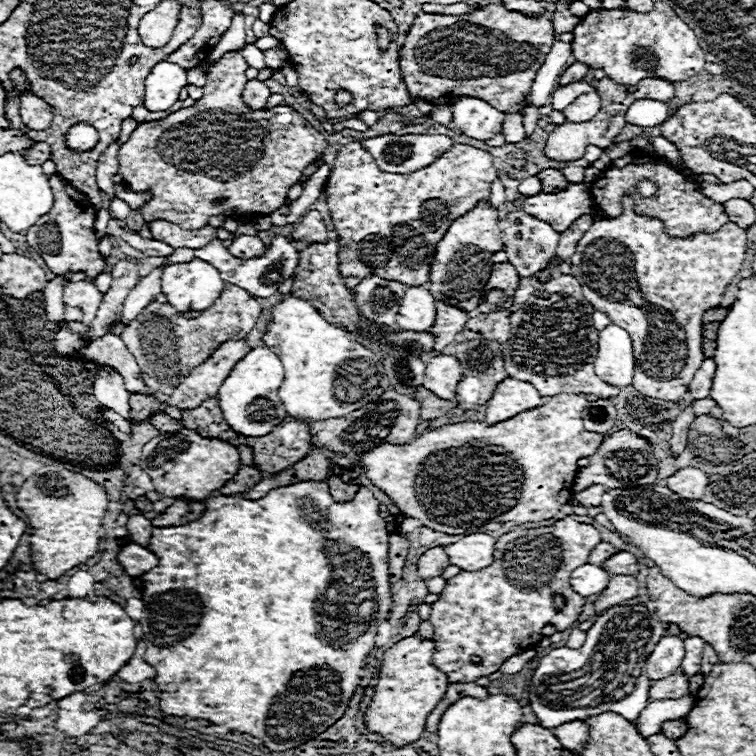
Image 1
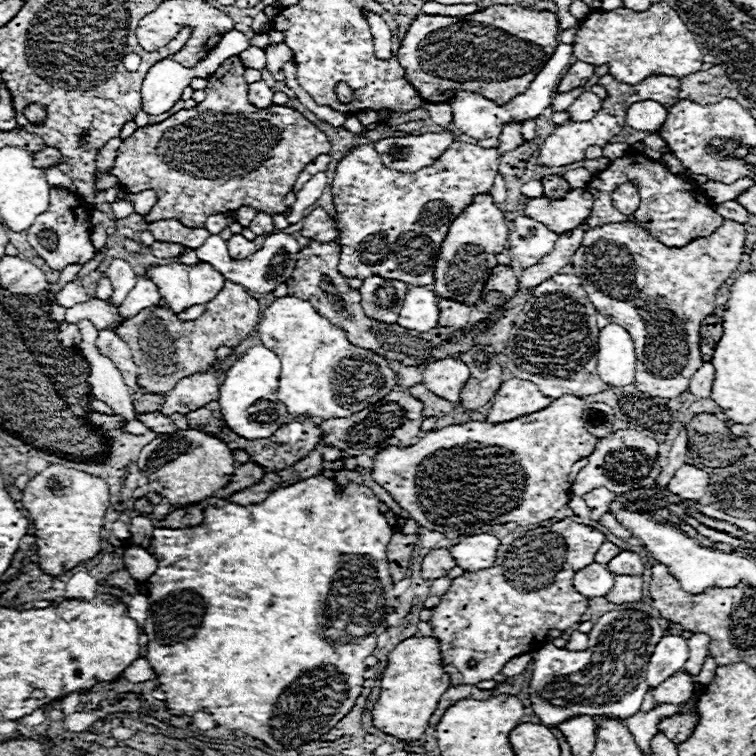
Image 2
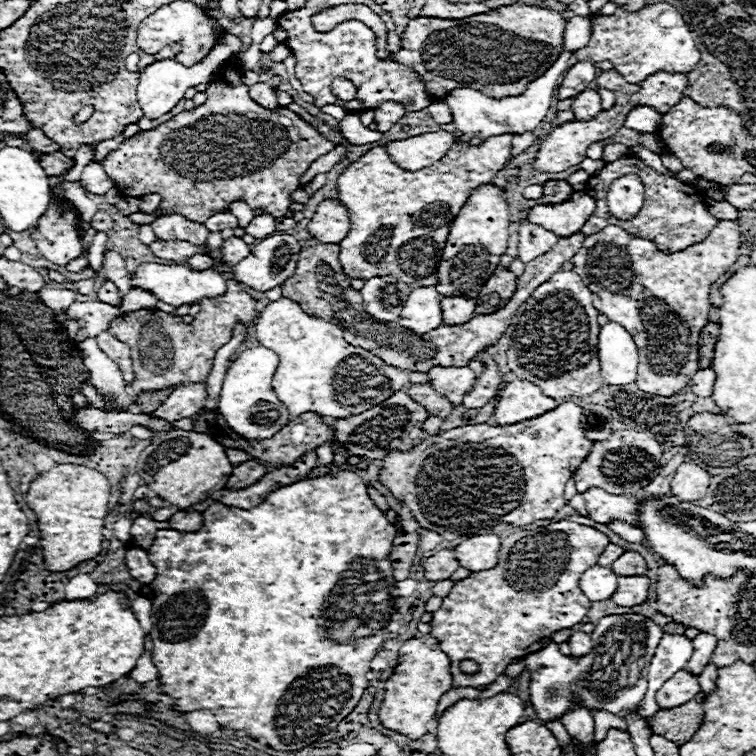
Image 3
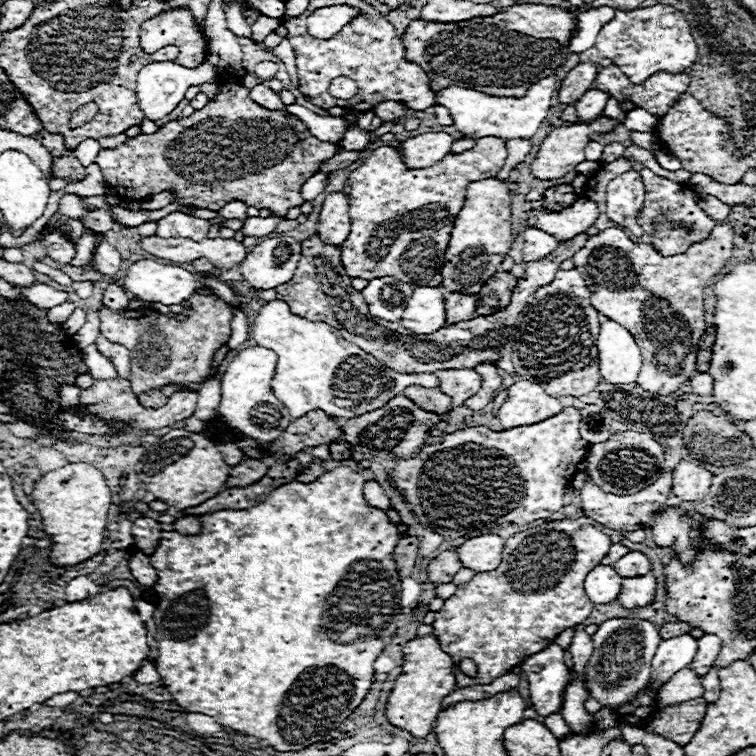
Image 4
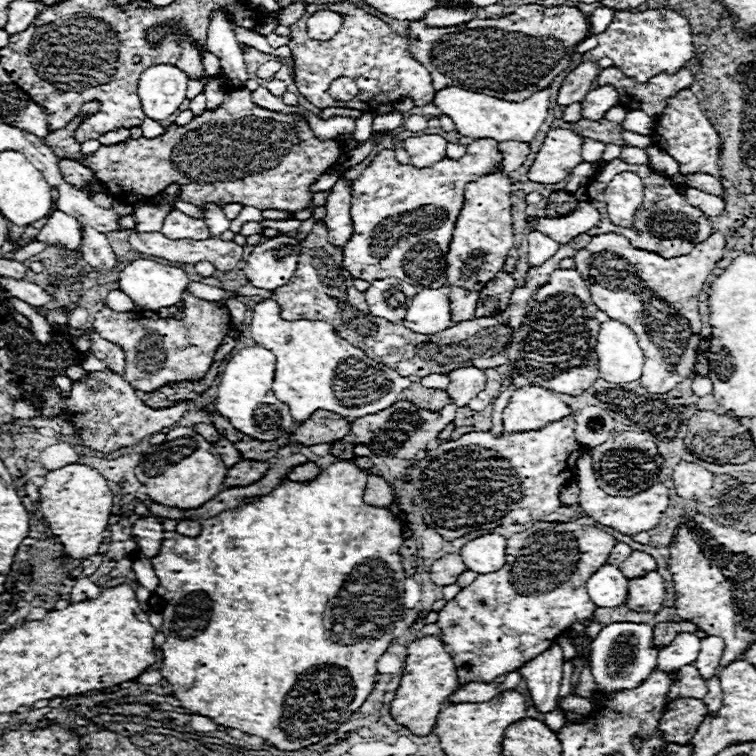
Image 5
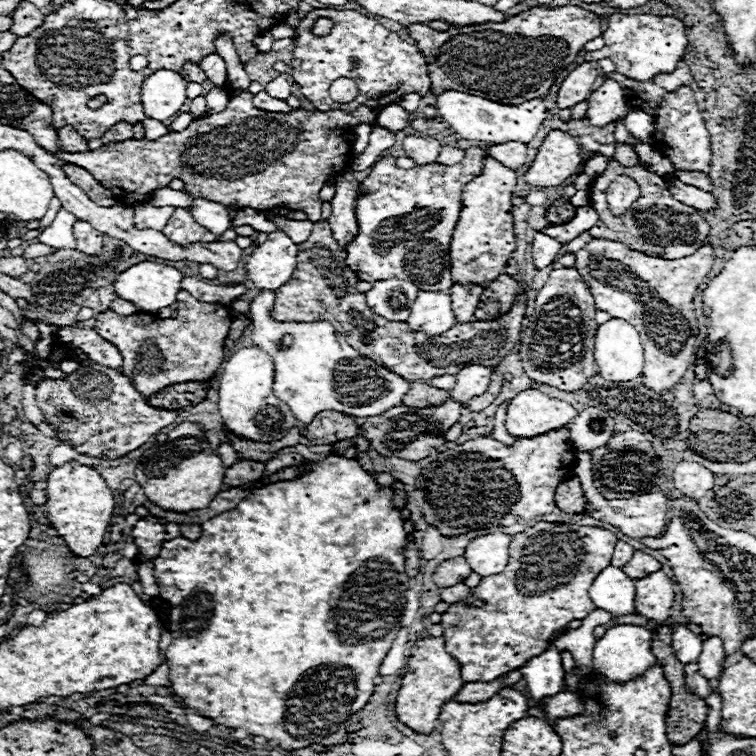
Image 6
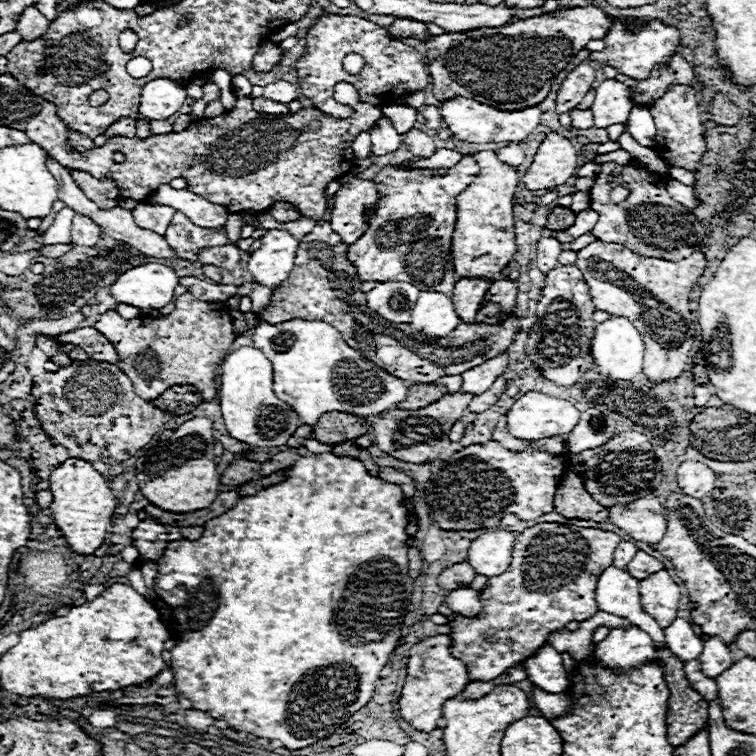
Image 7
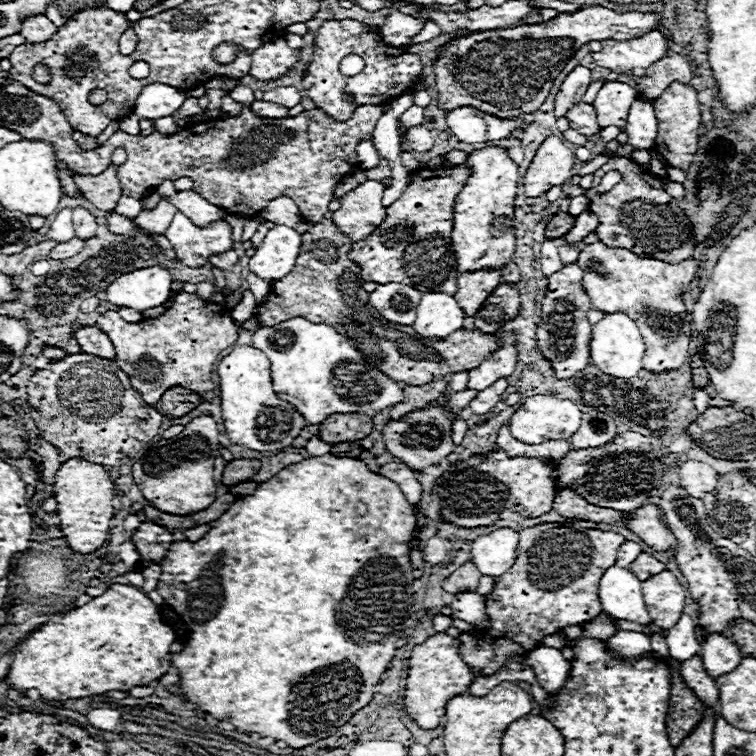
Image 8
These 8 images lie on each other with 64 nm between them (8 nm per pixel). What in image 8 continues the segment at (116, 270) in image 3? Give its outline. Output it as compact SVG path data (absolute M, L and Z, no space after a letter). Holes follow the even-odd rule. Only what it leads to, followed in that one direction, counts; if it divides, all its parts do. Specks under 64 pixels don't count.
M76 206L72 210L74 210L74 234L76 234L76 238L82 238L82 240L94 238L96 230L98 230L96 218L82 206Z

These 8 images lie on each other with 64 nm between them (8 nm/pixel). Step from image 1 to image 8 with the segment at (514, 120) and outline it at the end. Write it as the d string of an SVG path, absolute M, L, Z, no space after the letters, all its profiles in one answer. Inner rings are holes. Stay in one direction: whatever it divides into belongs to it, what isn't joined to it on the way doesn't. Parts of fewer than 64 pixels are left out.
M468 162L452 166L452 168L438 168L438 170L414 170L410 174L410 184L402 192L402 196L392 202L386 208L386 218L380 222L380 226L374 228L372 234L368 234L364 240L354 242L352 250L348 252L348 258L356 262L362 268L362 278L366 282L404 282L410 286L416 286L422 292L428 290L444 290L446 294L456 294L456 280L460 272L456 270L456 260L450 244L450 234L452 234L452 212L454 212L454 200L472 176L472 170ZM398 228L398 240L394 242L396 246L390 246L390 230Z

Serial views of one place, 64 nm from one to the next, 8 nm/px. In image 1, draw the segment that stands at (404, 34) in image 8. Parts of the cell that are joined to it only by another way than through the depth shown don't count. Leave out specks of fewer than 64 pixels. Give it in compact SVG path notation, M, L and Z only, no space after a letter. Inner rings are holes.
M488 4L462 16L442 16L418 12L414 24L408 30L406 42L400 48L400 72L408 94L414 100L426 100L436 106L450 106L462 96L484 98L490 106L502 112L520 112L524 96L536 78L536 72L544 64L546 54L554 44L554 26L548 16L524 16L506 10L502 4Z

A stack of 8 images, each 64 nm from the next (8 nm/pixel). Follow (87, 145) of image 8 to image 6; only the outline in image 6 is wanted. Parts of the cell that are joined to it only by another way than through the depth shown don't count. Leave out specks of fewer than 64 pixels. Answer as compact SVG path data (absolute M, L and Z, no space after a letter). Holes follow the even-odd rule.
M65 126L58 129L58 144L65 152L84 152L86 140L80 140L80 134L72 126Z

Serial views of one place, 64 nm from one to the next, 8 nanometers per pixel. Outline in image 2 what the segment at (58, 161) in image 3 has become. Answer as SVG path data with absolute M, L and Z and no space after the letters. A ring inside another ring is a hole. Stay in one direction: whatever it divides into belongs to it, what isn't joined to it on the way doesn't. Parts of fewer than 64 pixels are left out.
M46 146L46 148L38 150L38 152L34 152L34 154L32 154L32 158L34 158L34 166L48 168L48 166L54 166L54 164L58 164L58 160L60 160L60 152L58 152L56 148L50 148L50 146Z

